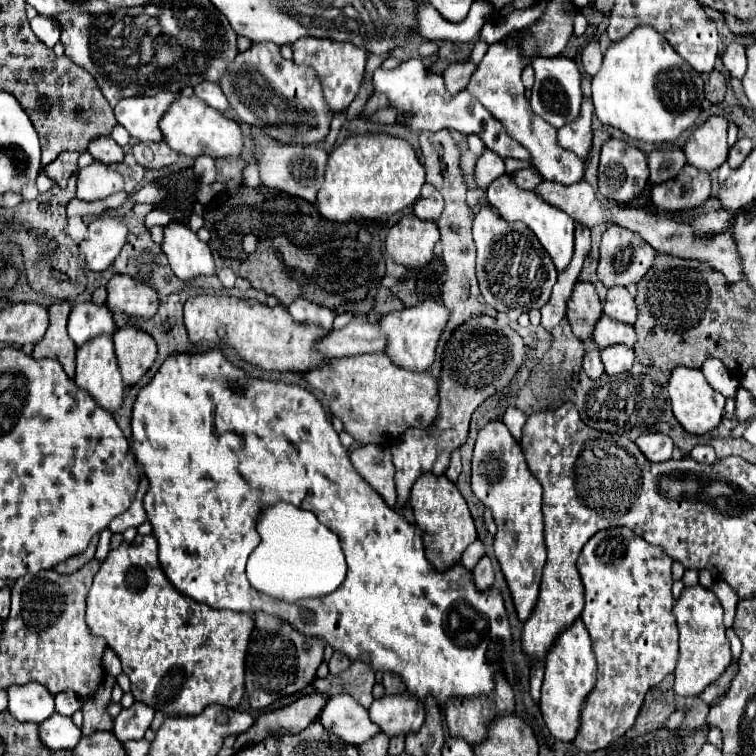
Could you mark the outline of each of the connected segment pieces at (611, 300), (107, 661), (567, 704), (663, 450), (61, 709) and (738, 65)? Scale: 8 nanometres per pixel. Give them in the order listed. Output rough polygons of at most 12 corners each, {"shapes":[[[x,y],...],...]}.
{"shapes":[[[626,287],[608,289],[604,313],[628,325],[636,303]],[[112,649],[102,655],[102,667],[108,675],[122,673],[120,661]],[[582,619],[546,657],[540,709],[574,741],[596,659]],[[646,433],[636,445],[648,461],[670,461],[674,443],[664,433]],[[72,691],[56,695],[56,713],[72,717],[82,699]],[[726,45],[722,63],[728,73],[742,79],[746,73],[744,45]]]}

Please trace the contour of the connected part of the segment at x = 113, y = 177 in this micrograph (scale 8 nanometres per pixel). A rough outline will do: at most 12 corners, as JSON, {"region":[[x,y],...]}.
{"region":[[94,161],[78,173],[78,199],[124,191],[122,175]]}

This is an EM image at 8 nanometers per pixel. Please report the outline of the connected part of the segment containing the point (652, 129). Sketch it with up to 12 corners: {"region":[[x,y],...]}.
{"region":[[658,31],[612,43],[592,75],[600,123],[674,143],[704,83]]}

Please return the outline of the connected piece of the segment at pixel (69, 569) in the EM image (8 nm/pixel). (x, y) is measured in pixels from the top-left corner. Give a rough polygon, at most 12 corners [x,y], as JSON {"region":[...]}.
{"region":[[98,535],[86,551],[58,565],[58,573],[74,573],[94,559]]}

